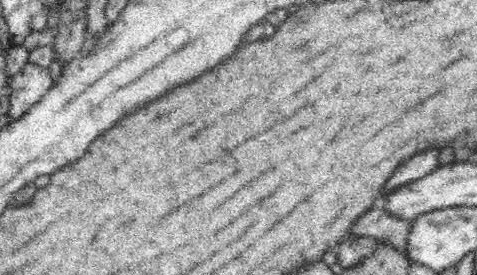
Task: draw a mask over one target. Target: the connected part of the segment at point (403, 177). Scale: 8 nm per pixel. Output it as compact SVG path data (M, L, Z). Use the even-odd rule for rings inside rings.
M435 147L411 155L407 161L403 161L395 169L395 173L387 181L382 193L395 191L403 185L409 185L417 179L421 180L423 177L427 177L429 173L433 173L439 167L439 157L440 151L437 151Z

